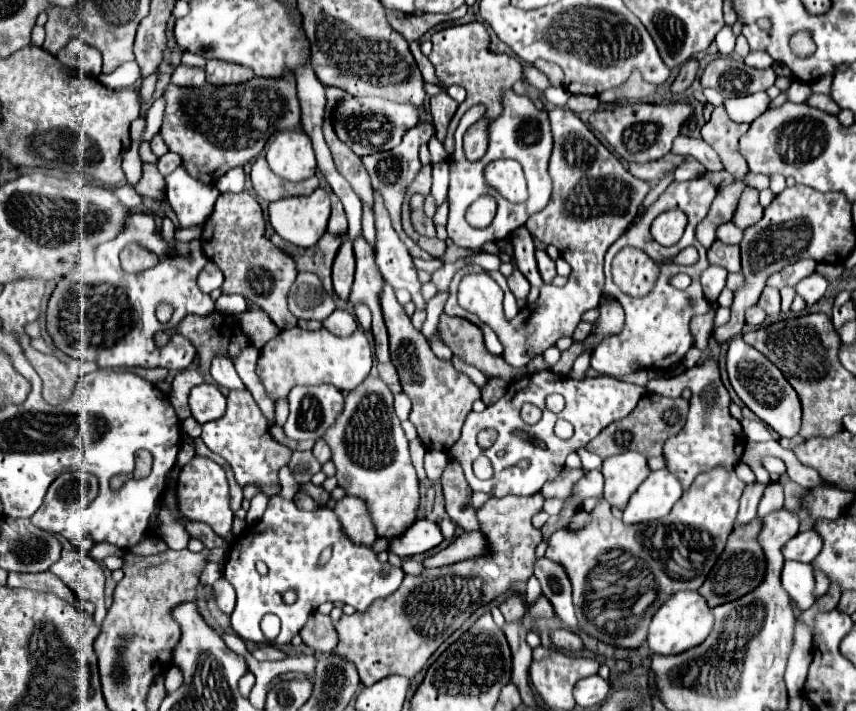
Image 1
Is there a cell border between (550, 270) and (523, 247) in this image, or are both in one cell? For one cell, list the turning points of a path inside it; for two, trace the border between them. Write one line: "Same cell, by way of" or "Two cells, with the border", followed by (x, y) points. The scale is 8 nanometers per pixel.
Two cells, with the border (535, 250), (538, 269), (540, 270), (540, 275), (542, 276), (542, 279), (544, 280), (545, 284)

